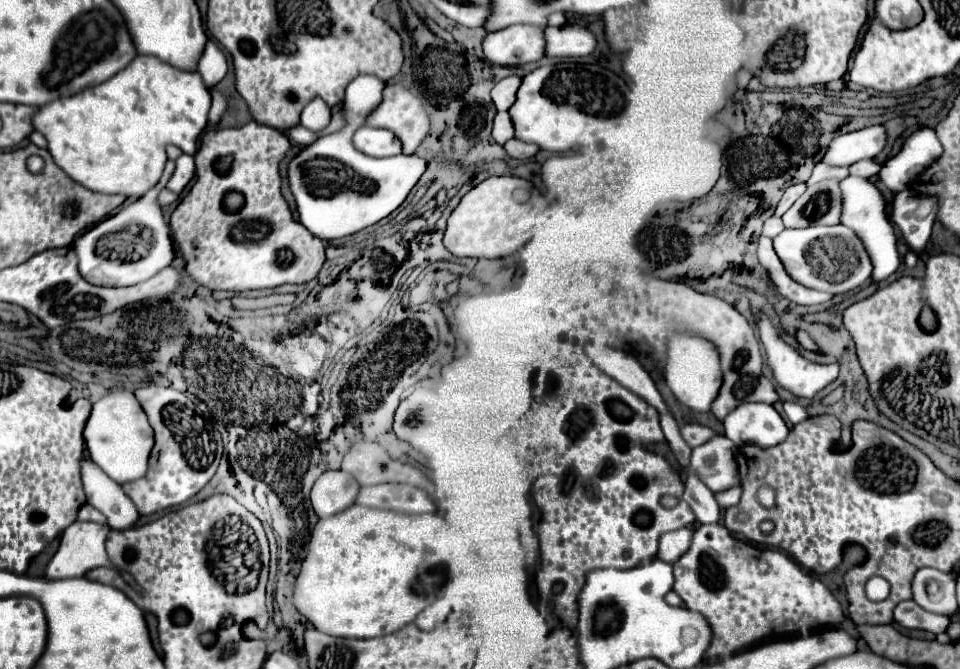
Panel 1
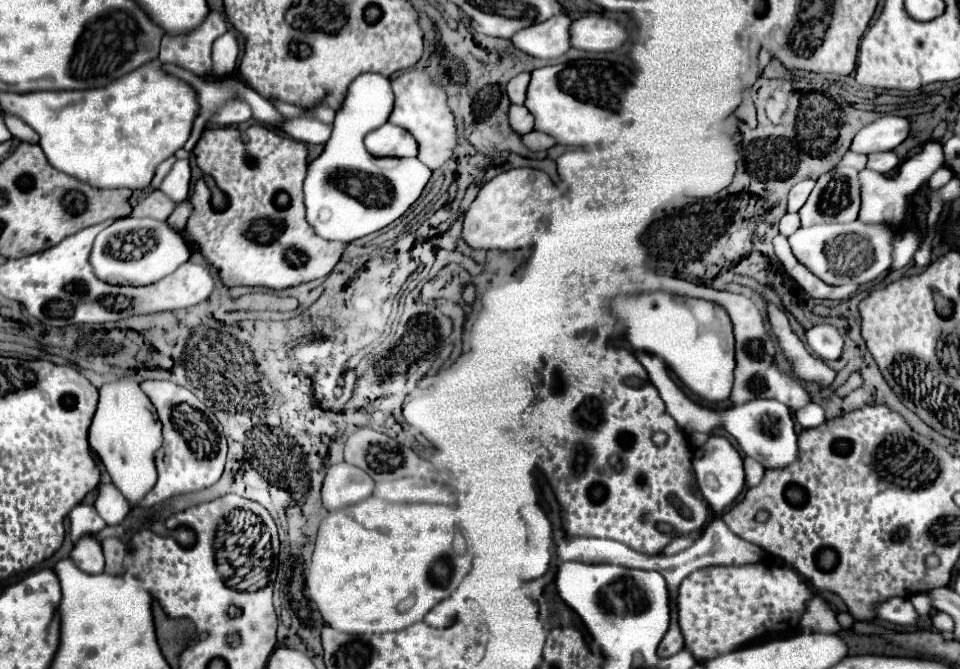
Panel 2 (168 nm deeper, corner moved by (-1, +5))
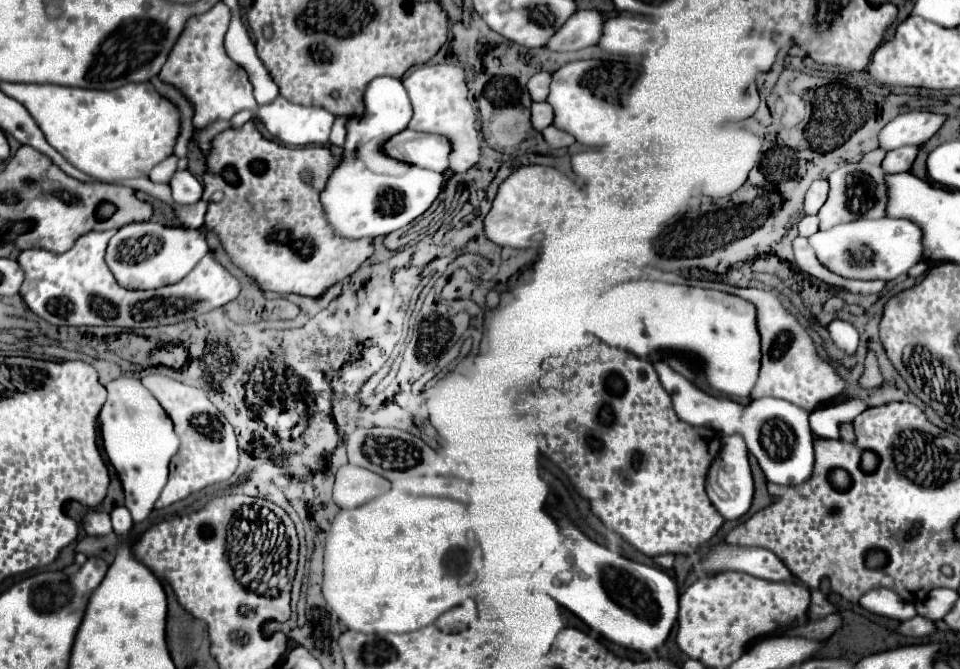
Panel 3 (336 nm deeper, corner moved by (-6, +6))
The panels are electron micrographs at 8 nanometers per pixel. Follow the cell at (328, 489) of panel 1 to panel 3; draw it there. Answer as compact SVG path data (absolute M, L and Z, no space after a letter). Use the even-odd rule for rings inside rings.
M345 464L337 470L335 488L333 488L333 502L339 508L357 508L375 496L387 492L391 488L389 480L373 474L371 470Z

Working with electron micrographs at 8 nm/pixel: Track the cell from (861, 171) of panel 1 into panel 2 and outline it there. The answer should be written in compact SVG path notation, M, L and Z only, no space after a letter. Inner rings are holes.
M894 151L886 153L870 153L868 155L868 169L878 173L888 173L900 165L900 157Z

